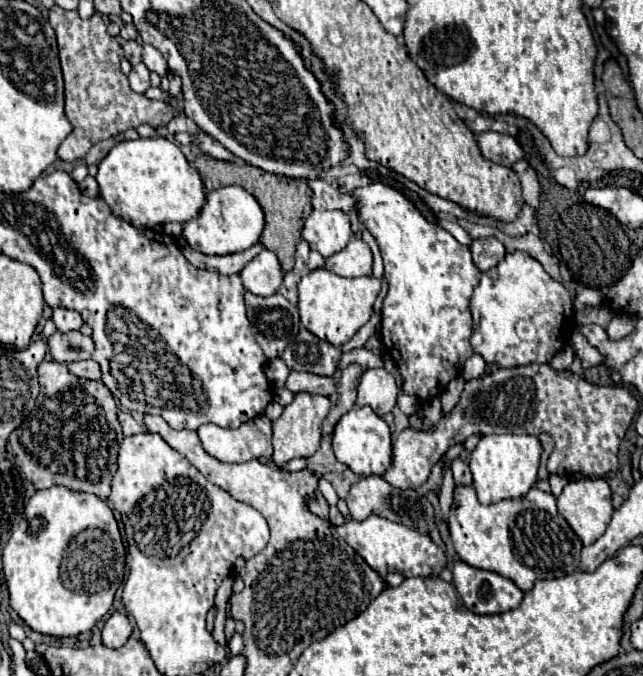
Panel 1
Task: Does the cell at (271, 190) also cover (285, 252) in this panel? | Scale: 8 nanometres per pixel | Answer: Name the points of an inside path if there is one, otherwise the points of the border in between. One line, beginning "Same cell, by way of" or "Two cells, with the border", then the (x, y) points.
Same cell, by way of (277, 221)

